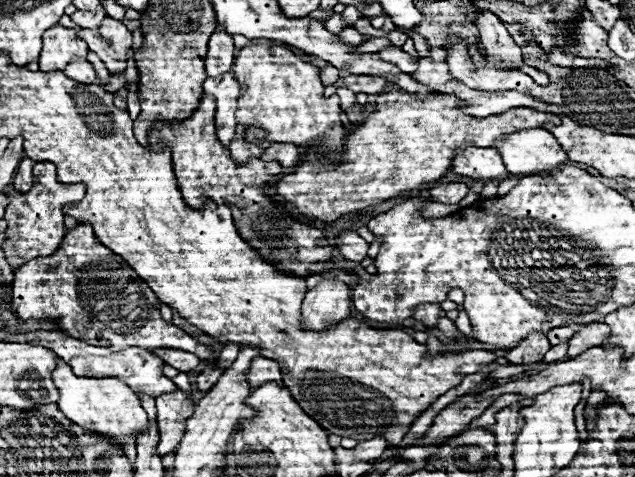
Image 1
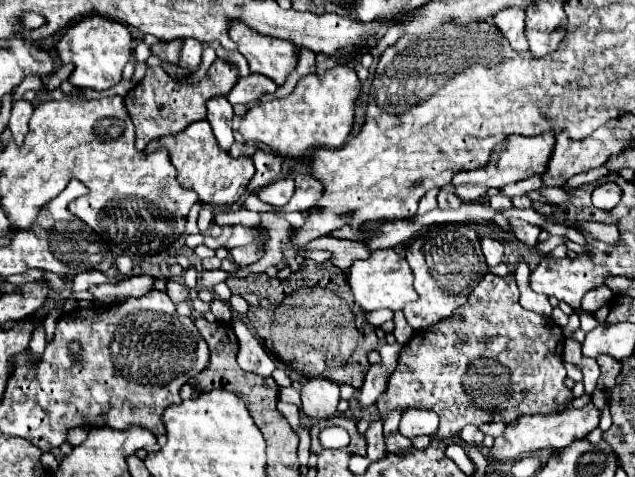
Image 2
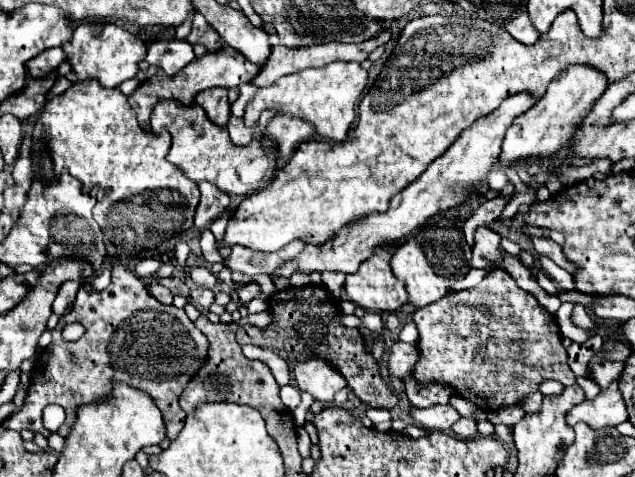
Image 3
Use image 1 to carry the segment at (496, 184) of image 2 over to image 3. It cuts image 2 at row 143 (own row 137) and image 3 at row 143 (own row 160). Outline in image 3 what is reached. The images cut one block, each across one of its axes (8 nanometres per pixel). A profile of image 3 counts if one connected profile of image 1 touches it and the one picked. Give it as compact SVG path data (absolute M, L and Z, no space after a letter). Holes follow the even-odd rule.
M578 64L576 68L566 68L564 72L560 72L548 86L546 94L530 108L530 112L518 116L512 128L508 128L502 144L500 166L508 168L514 162L530 156L544 158L564 148L574 136L574 130L582 124L582 120L590 112L592 104L604 94L606 86L608 86L608 78L602 72L596 72L596 68L586 68L586 64Z

